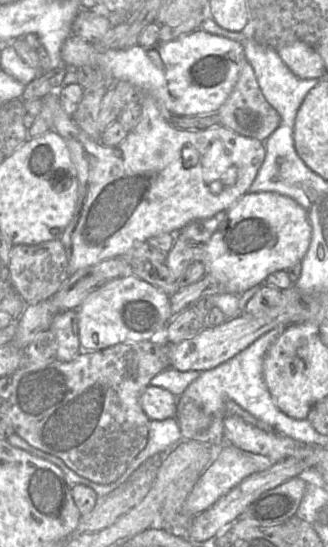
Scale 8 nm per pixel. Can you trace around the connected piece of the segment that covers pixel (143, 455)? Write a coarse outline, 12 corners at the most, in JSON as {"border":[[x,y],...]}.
{"border":[[176,418],[150,420],[146,447],[120,476],[120,485],[148,458],[178,445]]}

